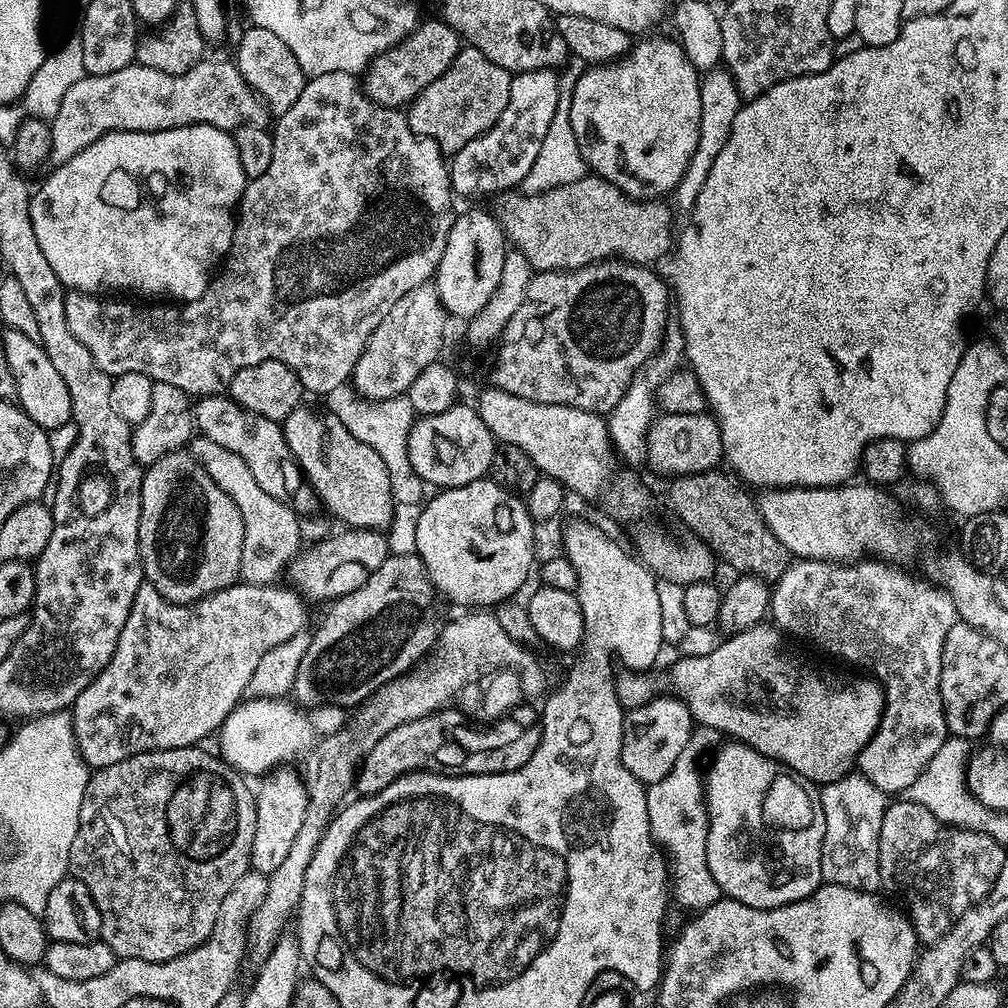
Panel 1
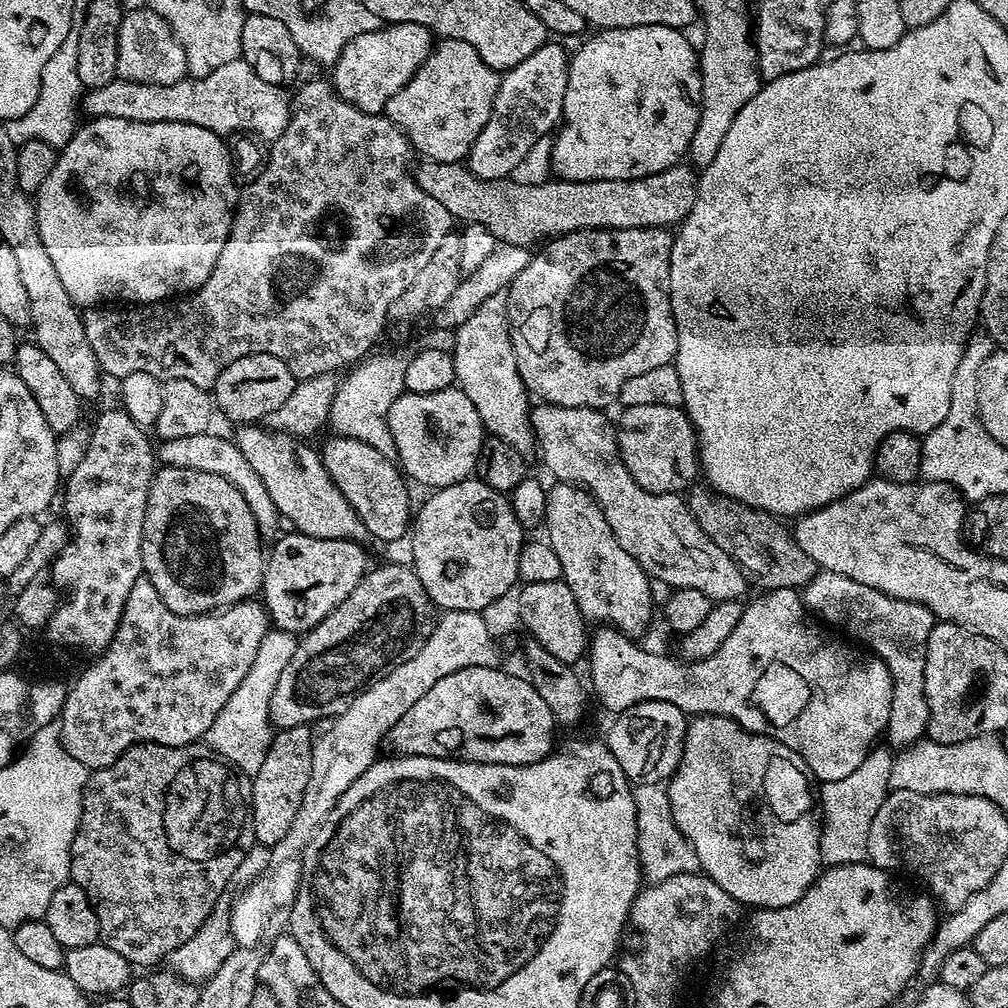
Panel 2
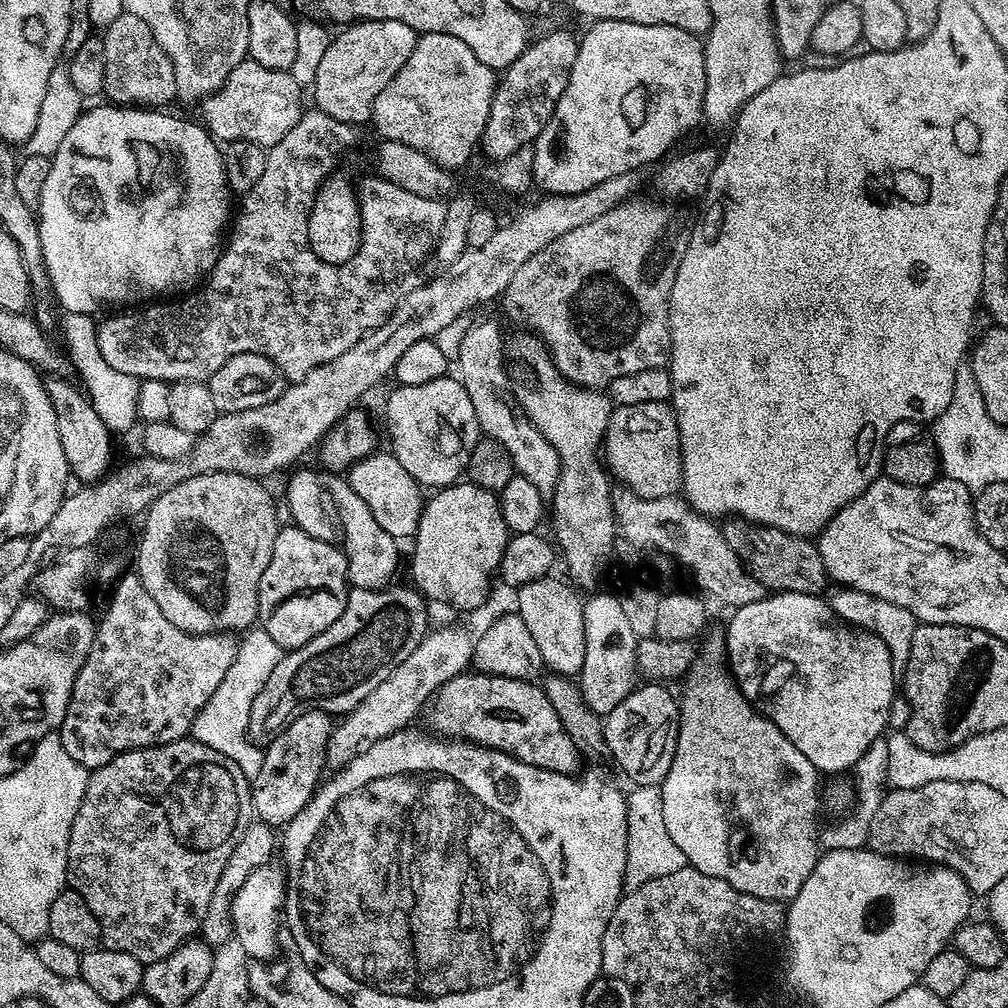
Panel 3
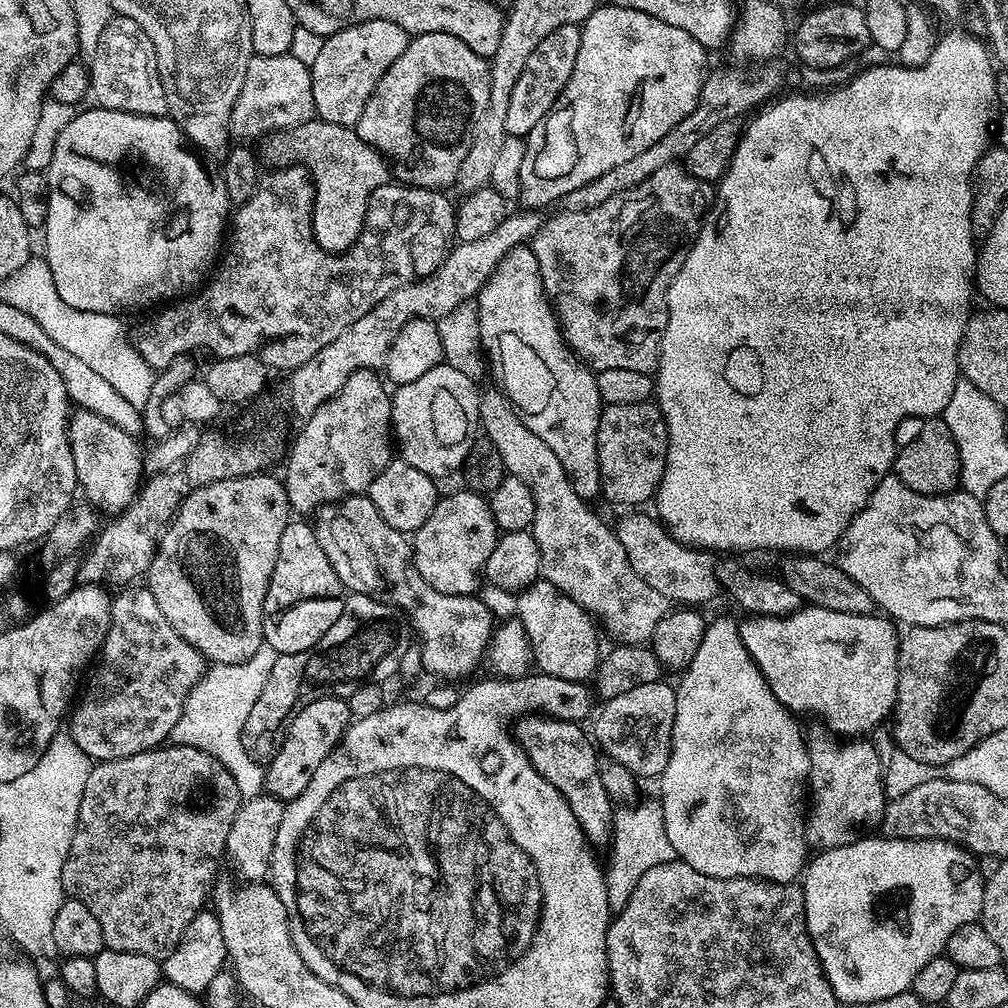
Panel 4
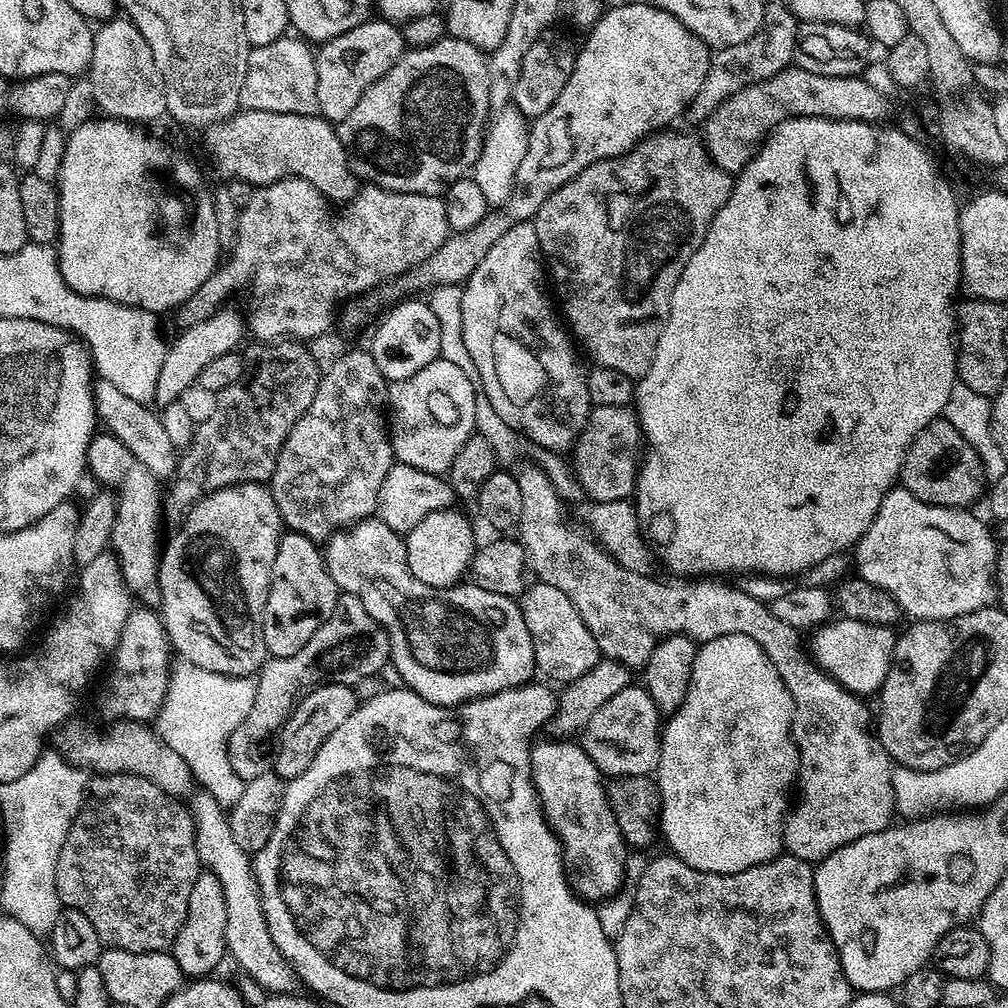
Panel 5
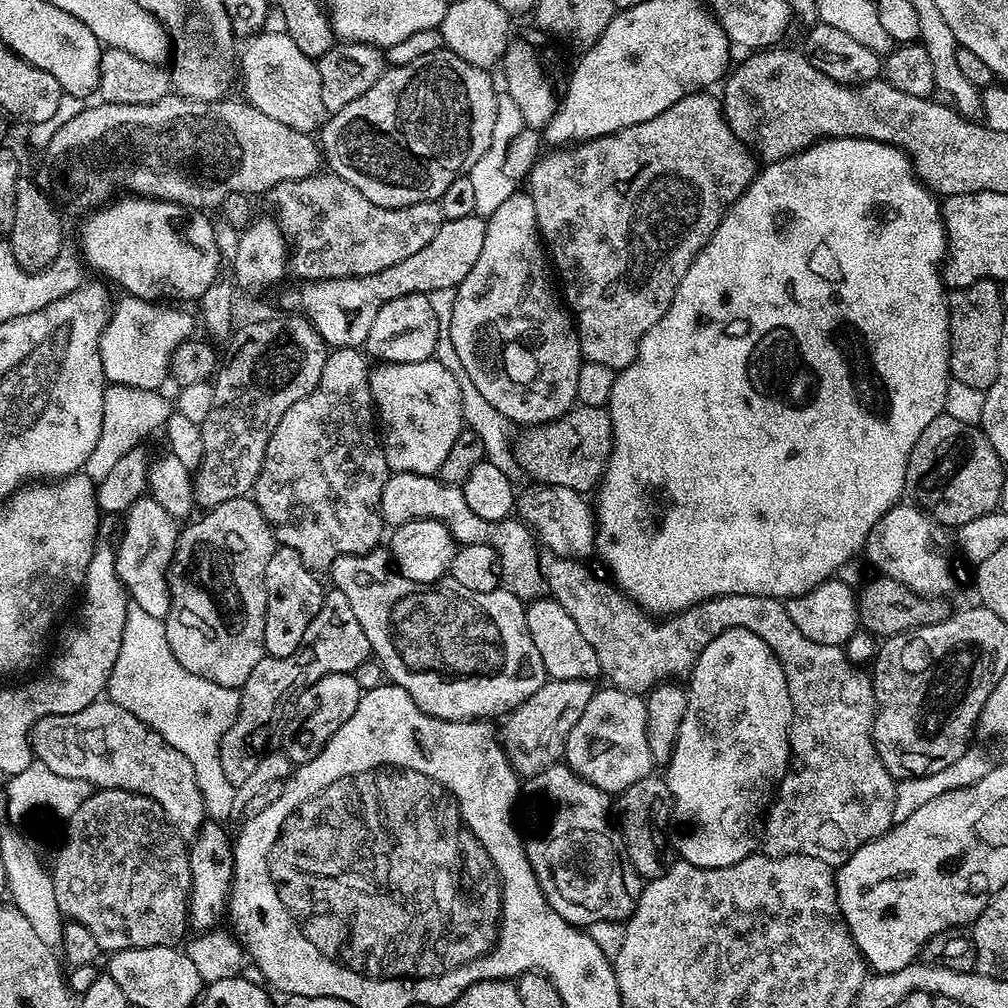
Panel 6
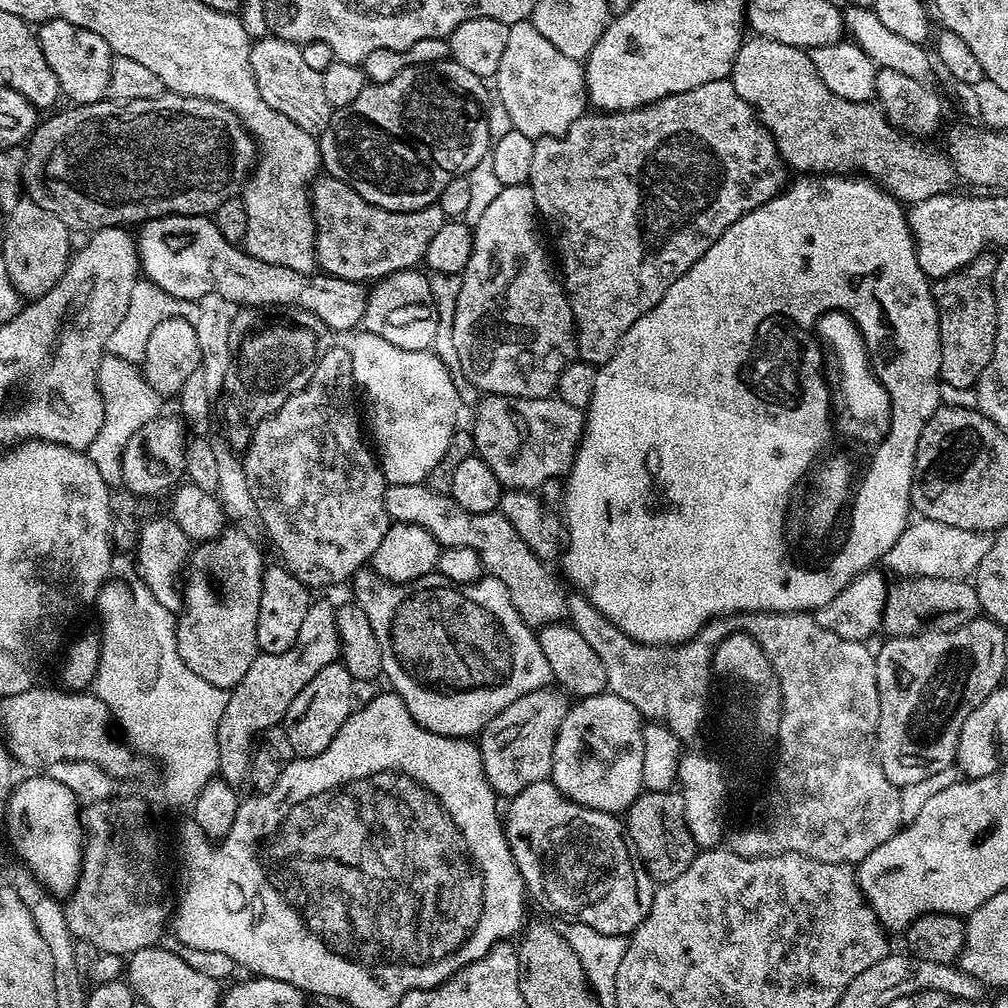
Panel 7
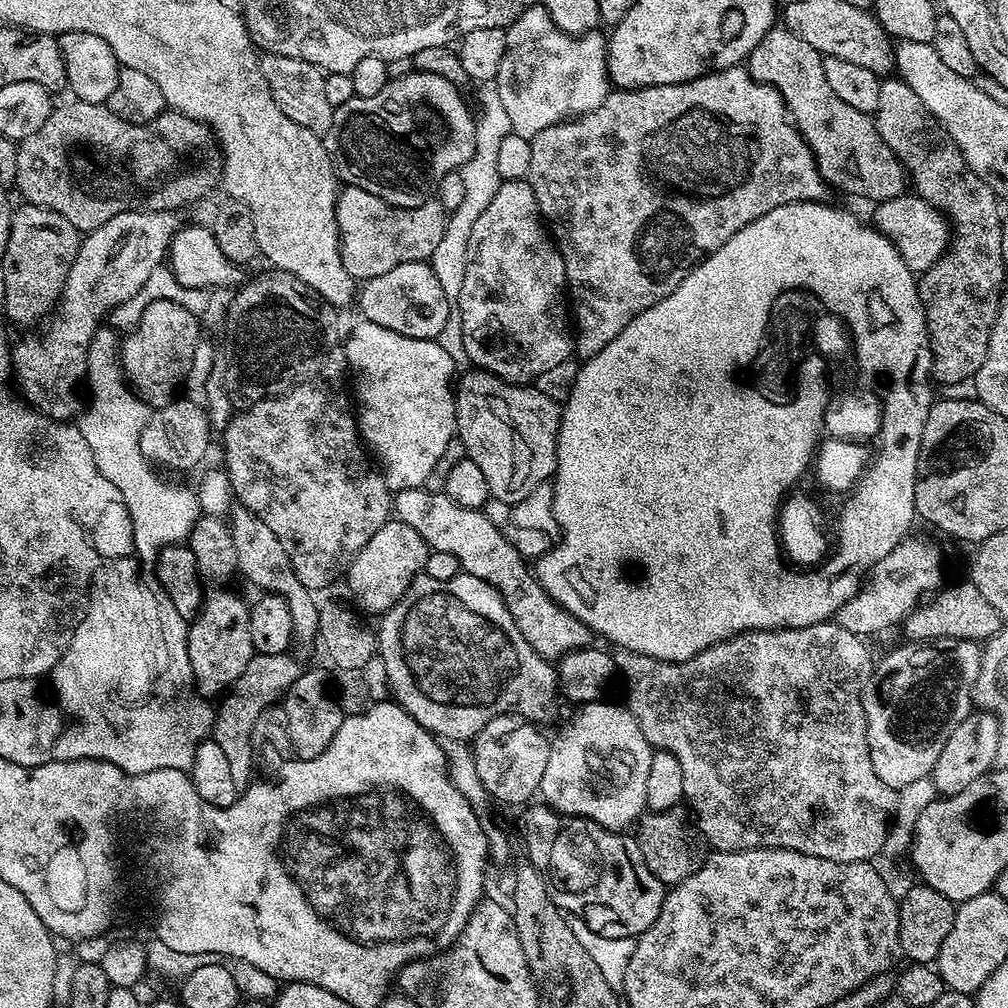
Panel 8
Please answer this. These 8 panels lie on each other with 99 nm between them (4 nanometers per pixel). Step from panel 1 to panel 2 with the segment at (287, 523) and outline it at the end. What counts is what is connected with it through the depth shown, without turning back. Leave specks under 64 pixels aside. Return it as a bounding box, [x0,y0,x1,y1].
[158,430,281,534]

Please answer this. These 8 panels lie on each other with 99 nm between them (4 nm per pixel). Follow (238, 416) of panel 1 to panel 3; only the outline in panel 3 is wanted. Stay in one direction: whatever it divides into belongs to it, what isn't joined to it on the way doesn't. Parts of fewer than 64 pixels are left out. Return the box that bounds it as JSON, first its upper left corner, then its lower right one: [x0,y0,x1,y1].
[288,467,400,588]

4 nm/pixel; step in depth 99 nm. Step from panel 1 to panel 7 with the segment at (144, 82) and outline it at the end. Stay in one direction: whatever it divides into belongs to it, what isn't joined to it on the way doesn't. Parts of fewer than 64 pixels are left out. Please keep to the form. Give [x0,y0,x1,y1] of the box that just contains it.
[250,34,334,137]

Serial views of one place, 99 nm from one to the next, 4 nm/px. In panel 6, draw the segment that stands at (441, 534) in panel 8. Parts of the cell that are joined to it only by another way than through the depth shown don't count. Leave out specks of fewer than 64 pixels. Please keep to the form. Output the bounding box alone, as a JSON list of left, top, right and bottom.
[380,472,546,602]

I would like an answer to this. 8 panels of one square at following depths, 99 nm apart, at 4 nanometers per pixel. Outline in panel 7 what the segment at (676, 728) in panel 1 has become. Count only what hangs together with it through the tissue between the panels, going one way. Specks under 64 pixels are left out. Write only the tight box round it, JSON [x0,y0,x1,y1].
[550,692,644,813]

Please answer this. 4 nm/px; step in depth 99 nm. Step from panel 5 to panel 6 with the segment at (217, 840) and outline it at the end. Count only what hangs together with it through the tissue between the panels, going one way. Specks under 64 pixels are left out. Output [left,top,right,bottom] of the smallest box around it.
[43,702,206,842]

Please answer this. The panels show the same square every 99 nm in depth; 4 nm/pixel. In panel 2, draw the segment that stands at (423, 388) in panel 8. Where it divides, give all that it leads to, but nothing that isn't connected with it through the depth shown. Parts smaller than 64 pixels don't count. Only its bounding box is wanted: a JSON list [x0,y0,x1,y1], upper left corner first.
[388,386,486,490]

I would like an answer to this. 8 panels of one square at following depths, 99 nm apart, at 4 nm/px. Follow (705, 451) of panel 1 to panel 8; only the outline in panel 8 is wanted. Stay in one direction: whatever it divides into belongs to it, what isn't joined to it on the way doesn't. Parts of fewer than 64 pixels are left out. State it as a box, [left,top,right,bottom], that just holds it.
[454,370,562,506]

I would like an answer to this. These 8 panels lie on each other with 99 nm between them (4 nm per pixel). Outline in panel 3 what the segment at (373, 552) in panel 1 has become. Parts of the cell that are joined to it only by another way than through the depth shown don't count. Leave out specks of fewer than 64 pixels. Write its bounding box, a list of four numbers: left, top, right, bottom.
[256,526,348,650]

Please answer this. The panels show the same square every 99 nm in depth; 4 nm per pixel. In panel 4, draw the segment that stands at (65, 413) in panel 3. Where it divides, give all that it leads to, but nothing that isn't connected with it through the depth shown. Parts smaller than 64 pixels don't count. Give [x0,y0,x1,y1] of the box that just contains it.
[68,408,145,514]

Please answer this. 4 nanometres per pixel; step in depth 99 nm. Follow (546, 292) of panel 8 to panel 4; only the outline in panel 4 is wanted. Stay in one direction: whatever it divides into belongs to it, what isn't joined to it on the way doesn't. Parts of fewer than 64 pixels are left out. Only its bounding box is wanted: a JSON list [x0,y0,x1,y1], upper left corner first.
[474,246,602,502]

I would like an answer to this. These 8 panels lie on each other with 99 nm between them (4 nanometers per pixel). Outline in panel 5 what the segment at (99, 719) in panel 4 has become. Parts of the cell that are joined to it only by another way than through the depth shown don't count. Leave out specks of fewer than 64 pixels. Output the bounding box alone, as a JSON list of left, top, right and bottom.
[100,606,174,722]

